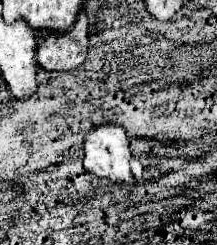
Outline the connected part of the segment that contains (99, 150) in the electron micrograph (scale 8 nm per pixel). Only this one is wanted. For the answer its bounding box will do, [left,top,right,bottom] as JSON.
[83,121,133,183]

